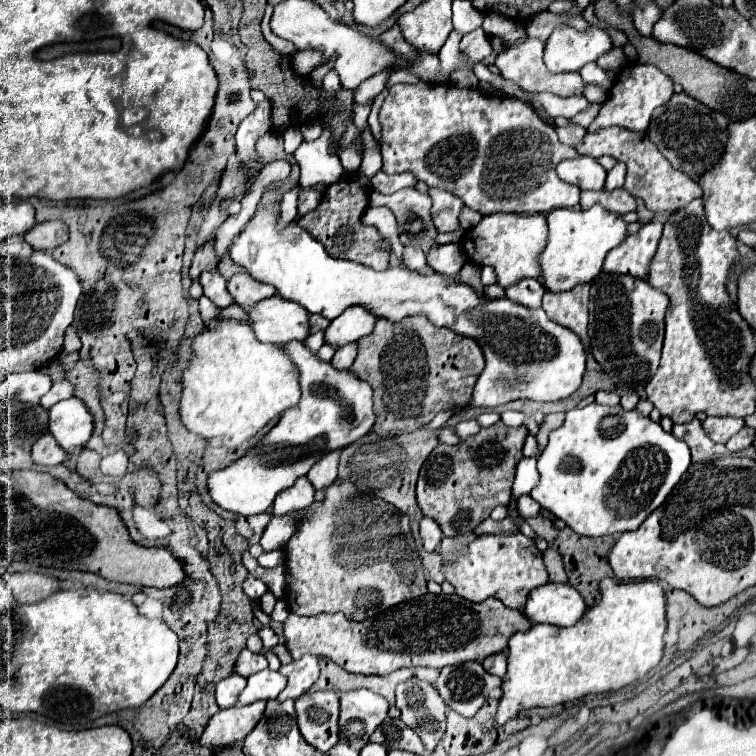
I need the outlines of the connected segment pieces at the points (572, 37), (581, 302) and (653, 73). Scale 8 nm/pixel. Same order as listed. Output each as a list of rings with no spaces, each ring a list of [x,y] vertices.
[[[559,26],[545,44],[545,64],[551,72],[579,72],[609,48],[609,34],[597,26],[591,26],[587,32]]]
[[[579,284],[565,294],[547,292],[543,296],[543,310],[547,312],[547,316],[551,316],[551,320],[573,330],[577,336],[585,338],[585,348],[589,350],[587,296],[589,296],[589,284]]]
[[[631,64],[617,74],[607,102],[603,104],[599,116],[591,122],[591,126],[587,130],[597,132],[597,130],[603,130],[609,126],[621,126],[627,130],[643,132],[643,130],[647,130],[647,124],[651,120],[651,112],[657,106],[668,102],[673,93],[673,81],[659,68],[644,66],[644,64],[635,64],[635,66]]]

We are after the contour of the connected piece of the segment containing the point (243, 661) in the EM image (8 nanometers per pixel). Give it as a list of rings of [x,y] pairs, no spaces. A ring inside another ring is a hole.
[[[243,650],[235,662],[235,672],[249,678],[255,672],[261,672],[267,668],[267,658],[263,654],[255,654],[251,650]]]

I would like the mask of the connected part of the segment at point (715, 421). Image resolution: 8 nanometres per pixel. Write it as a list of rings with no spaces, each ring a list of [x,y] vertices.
[[[705,418],[703,420],[703,430],[707,432],[707,436],[713,440],[713,442],[727,442],[733,434],[737,434],[741,428],[745,426],[743,420],[739,418]]]

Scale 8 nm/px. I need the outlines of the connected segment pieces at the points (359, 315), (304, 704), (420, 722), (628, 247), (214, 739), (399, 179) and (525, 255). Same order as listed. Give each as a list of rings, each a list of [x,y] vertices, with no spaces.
[[[351,306],[327,326],[325,342],[331,344],[335,350],[339,350],[345,344],[357,342],[359,338],[367,336],[373,330],[375,322],[377,322],[377,318],[371,312],[367,312],[359,306]]]
[[[335,690],[307,692],[295,700],[303,738],[327,754],[339,742],[339,694]]]
[[[409,678],[397,686],[395,696],[401,720],[419,734],[427,752],[433,752],[445,734],[445,702],[439,692],[425,680]]]
[[[661,222],[643,224],[637,234],[627,236],[623,244],[619,244],[607,254],[603,270],[611,274],[629,274],[645,280],[651,256],[655,254],[655,248],[661,238],[661,230]]]
[[[263,700],[247,704],[247,706],[235,704],[231,708],[219,710],[209,720],[199,742],[203,746],[211,746],[211,748],[225,748],[225,746],[231,746],[235,742],[243,742],[245,736],[263,718],[263,712],[265,712]]]
[[[379,170],[375,174],[375,178],[371,178],[371,184],[377,192],[383,192],[383,194],[393,194],[405,186],[413,186],[417,180],[409,174],[395,174],[395,176],[389,176],[385,174],[383,170]]]
[[[487,214],[481,218],[477,226],[473,226],[465,240],[463,248],[473,264],[491,266],[497,274],[497,284],[509,288],[511,284],[519,282],[521,278],[535,278],[539,280],[539,266],[537,258],[543,250],[547,238],[547,220],[543,214]]]

